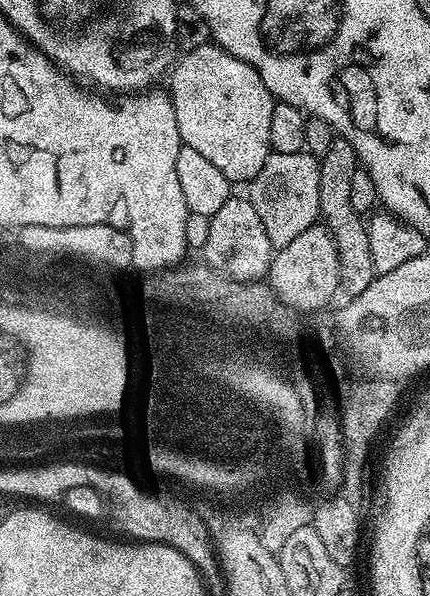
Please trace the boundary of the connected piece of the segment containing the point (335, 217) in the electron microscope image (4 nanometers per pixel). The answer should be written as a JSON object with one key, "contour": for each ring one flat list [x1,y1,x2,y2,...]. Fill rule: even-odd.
{"contour":[[334,136,331,147,319,159,319,207,320,220,335,239,339,251,340,292,350,298,359,295,377,276,371,259,371,239,366,218,351,207,351,179,359,168,357,152,345,137]]}

